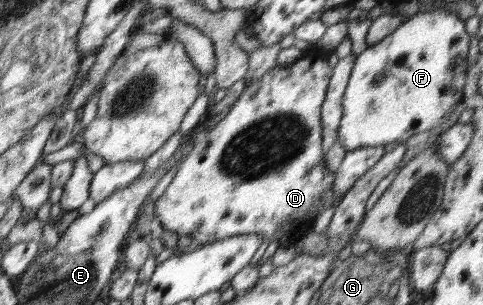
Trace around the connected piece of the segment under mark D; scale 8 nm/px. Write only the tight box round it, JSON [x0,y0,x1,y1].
[155,57,339,246]

